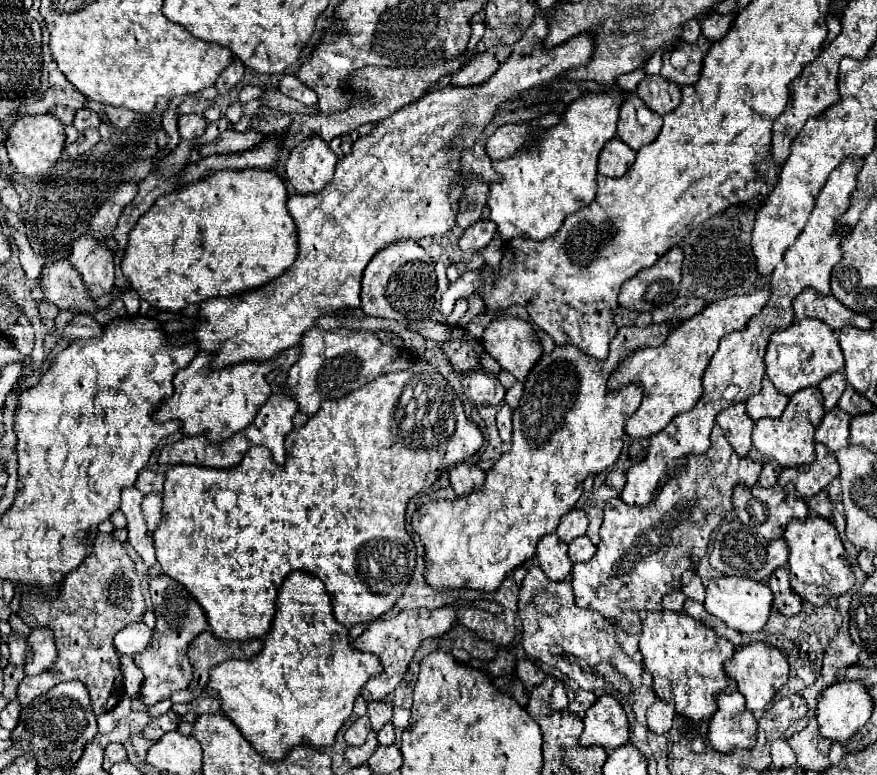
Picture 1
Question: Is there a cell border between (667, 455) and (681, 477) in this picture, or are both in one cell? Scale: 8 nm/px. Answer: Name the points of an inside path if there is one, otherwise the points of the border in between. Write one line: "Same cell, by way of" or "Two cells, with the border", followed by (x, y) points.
Two cells, with the border (651, 503), (657, 491), (662, 488), (667, 479), (672, 475), (673, 469), (680, 467), (684, 463), (686, 456), (705, 454), (710, 448)

